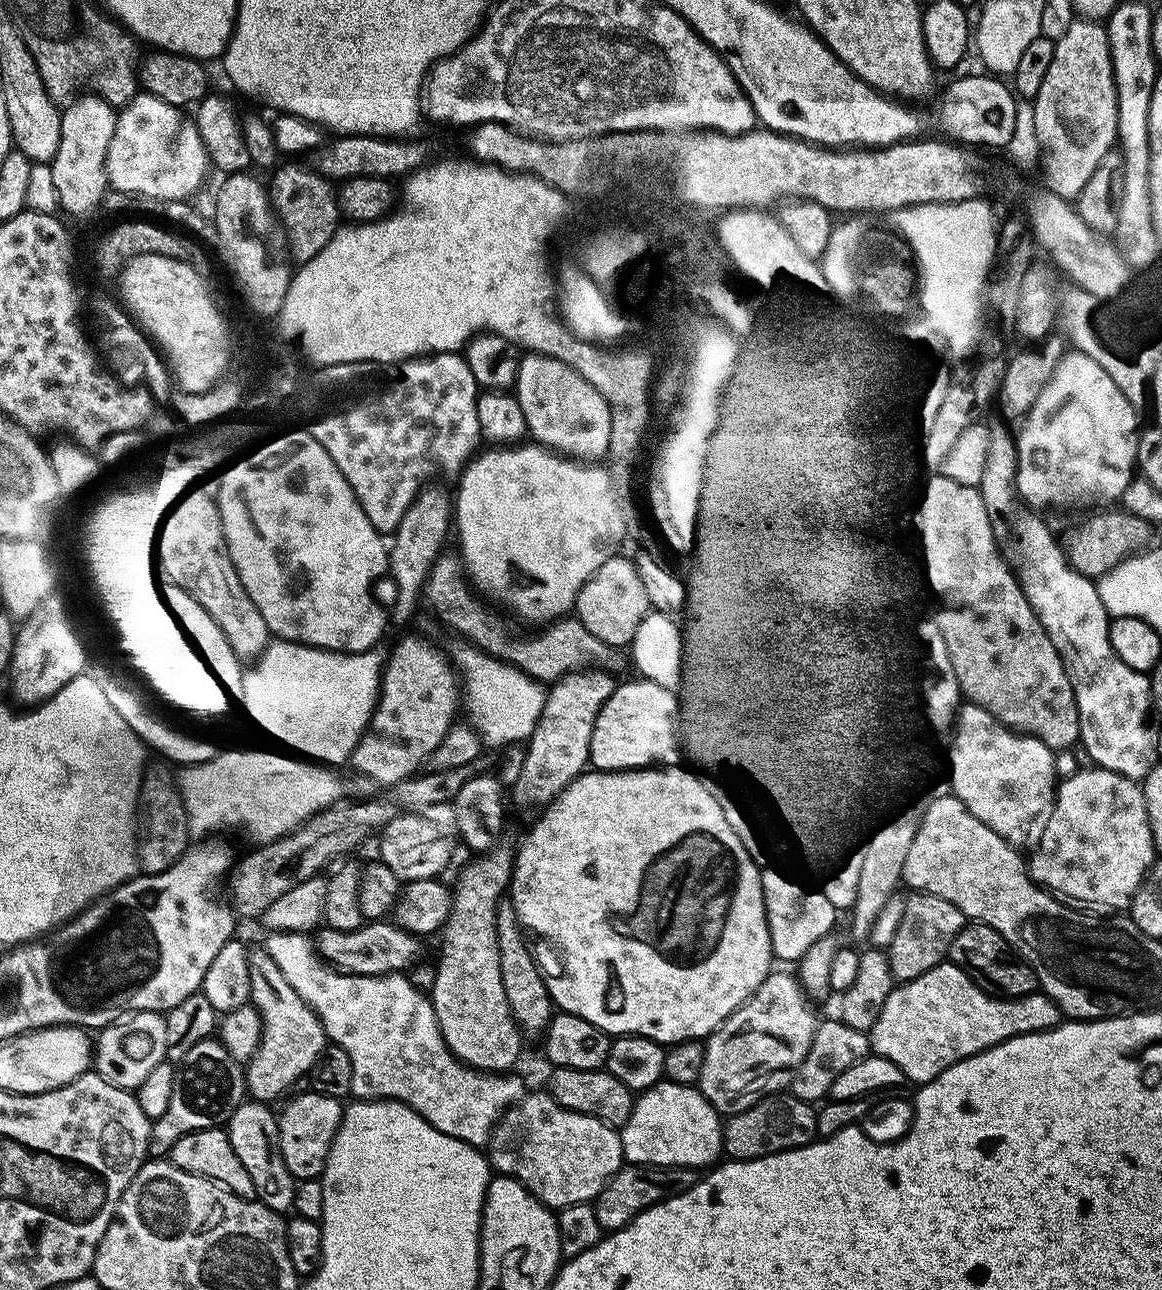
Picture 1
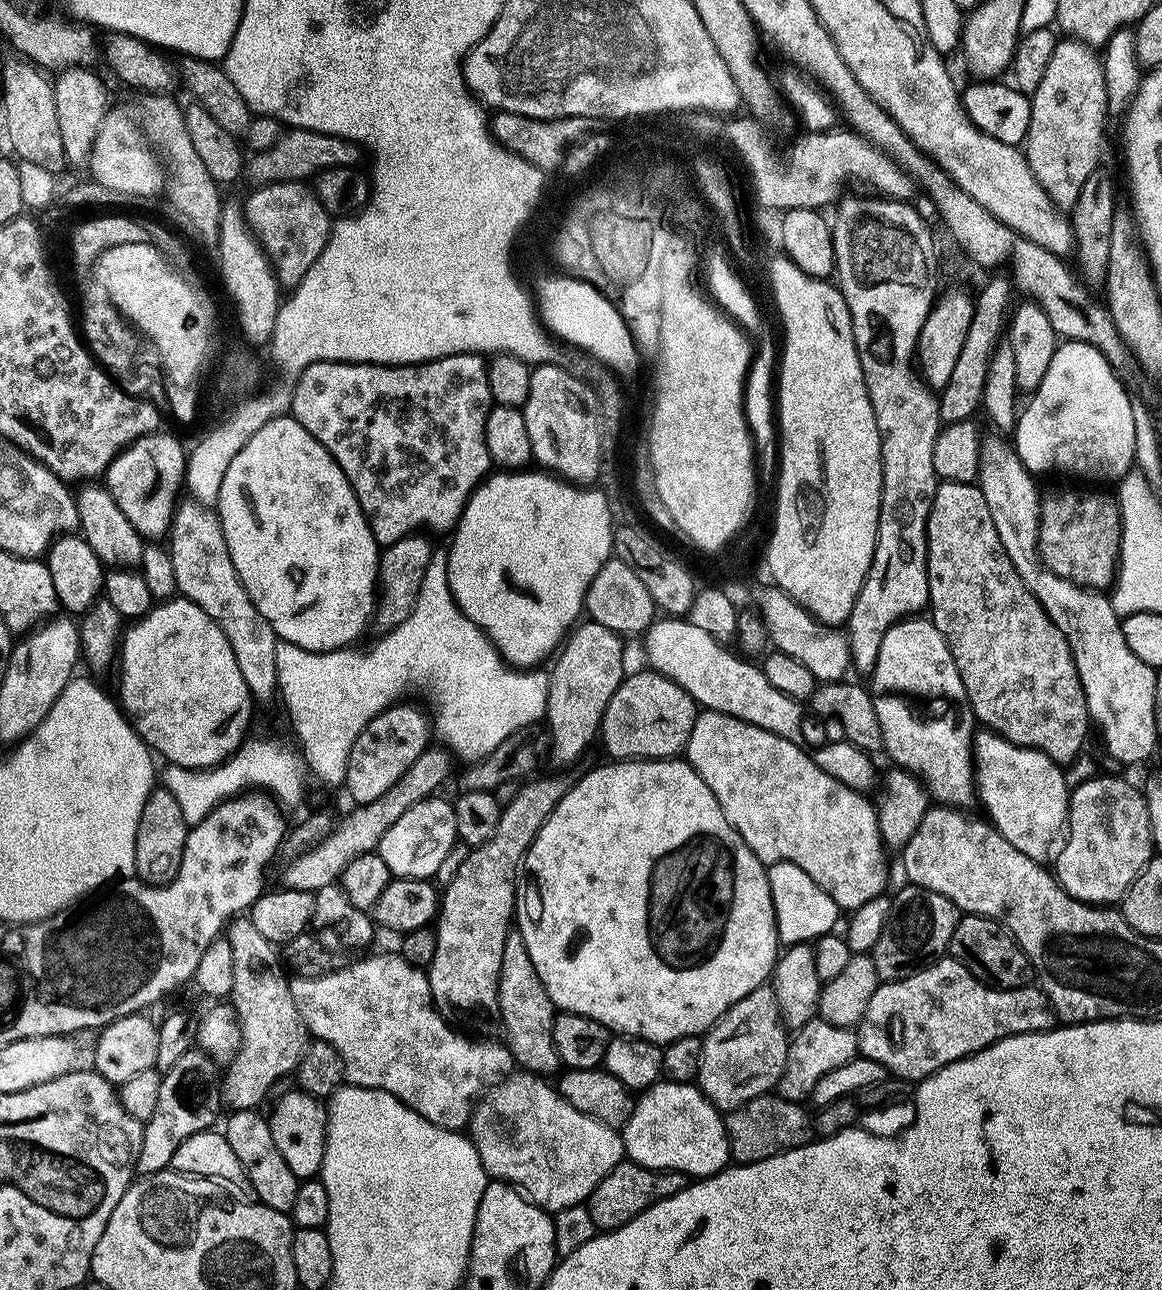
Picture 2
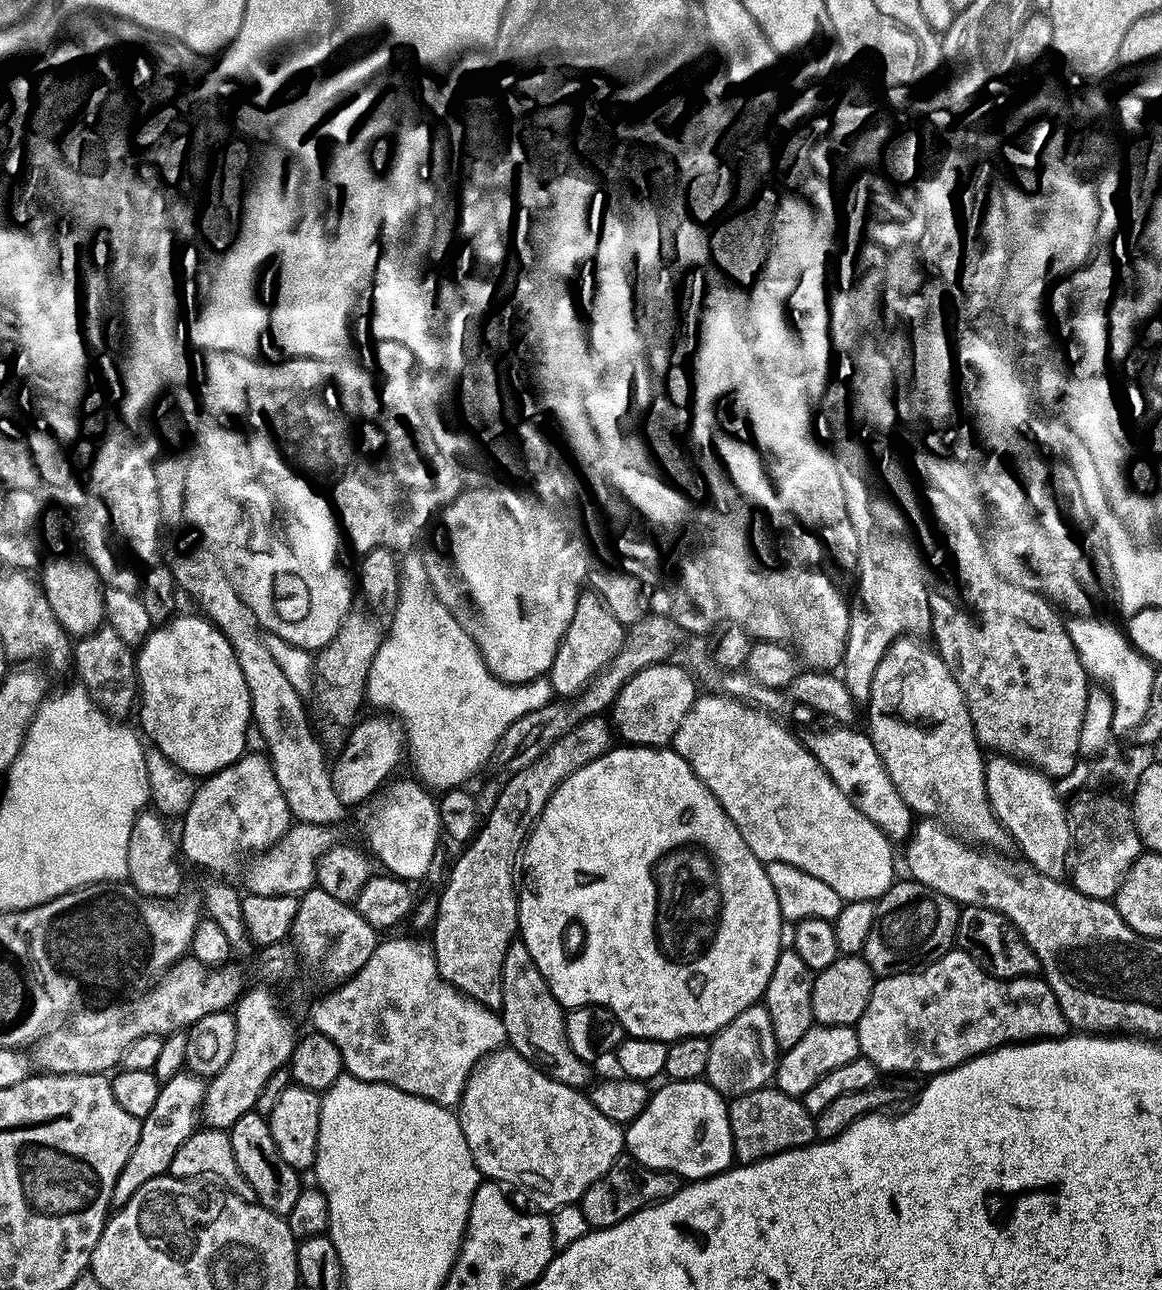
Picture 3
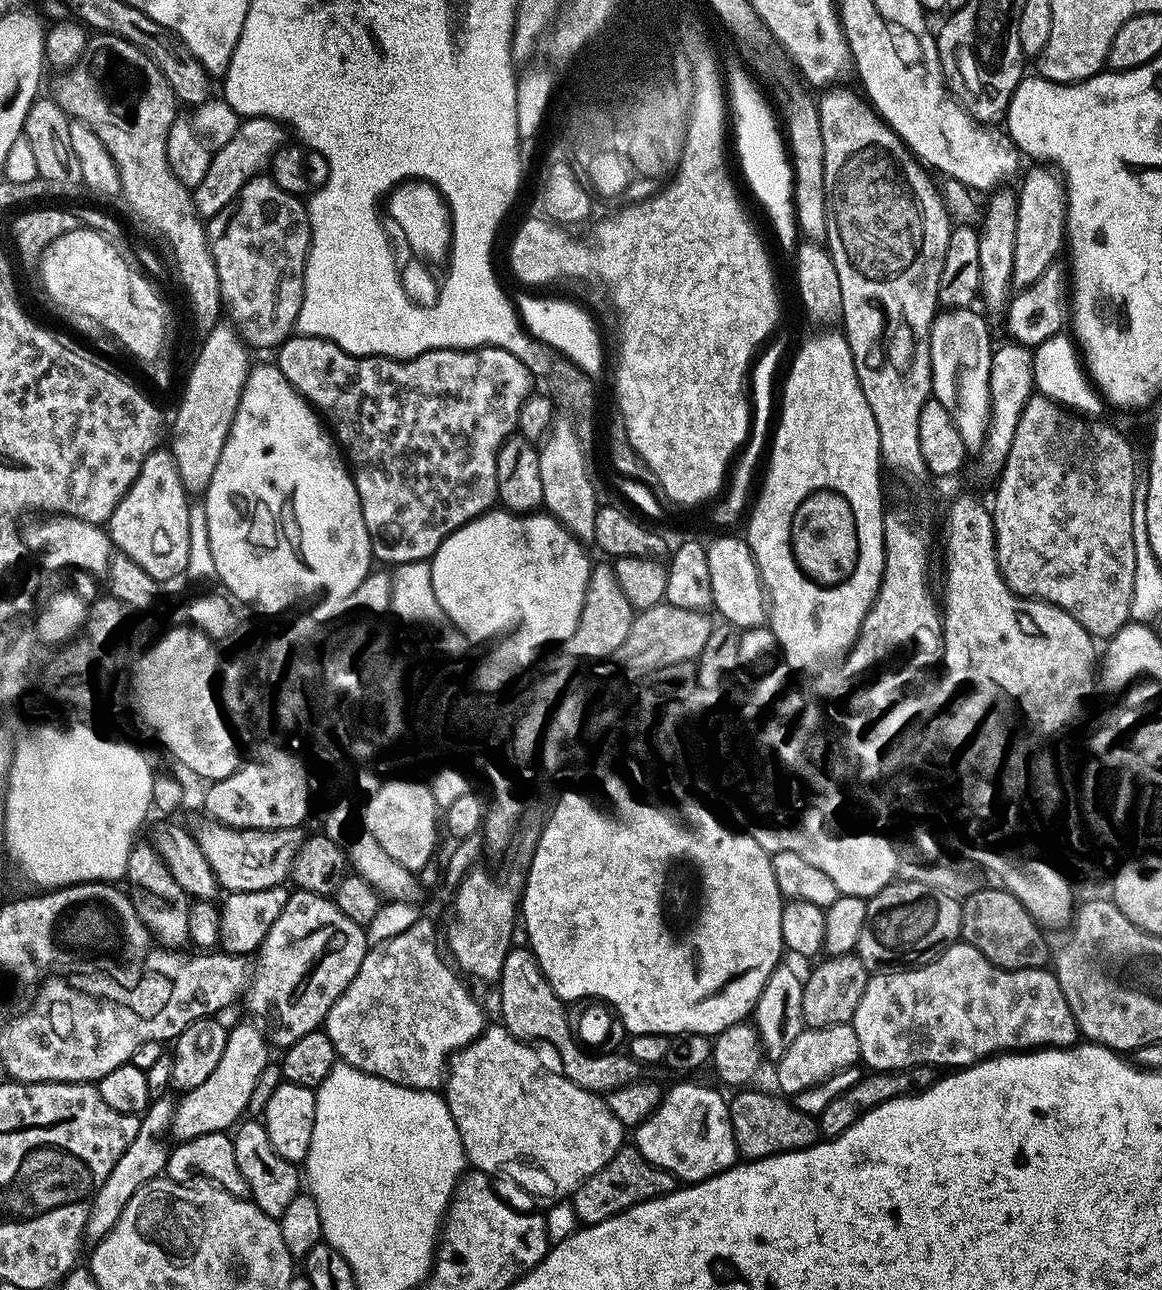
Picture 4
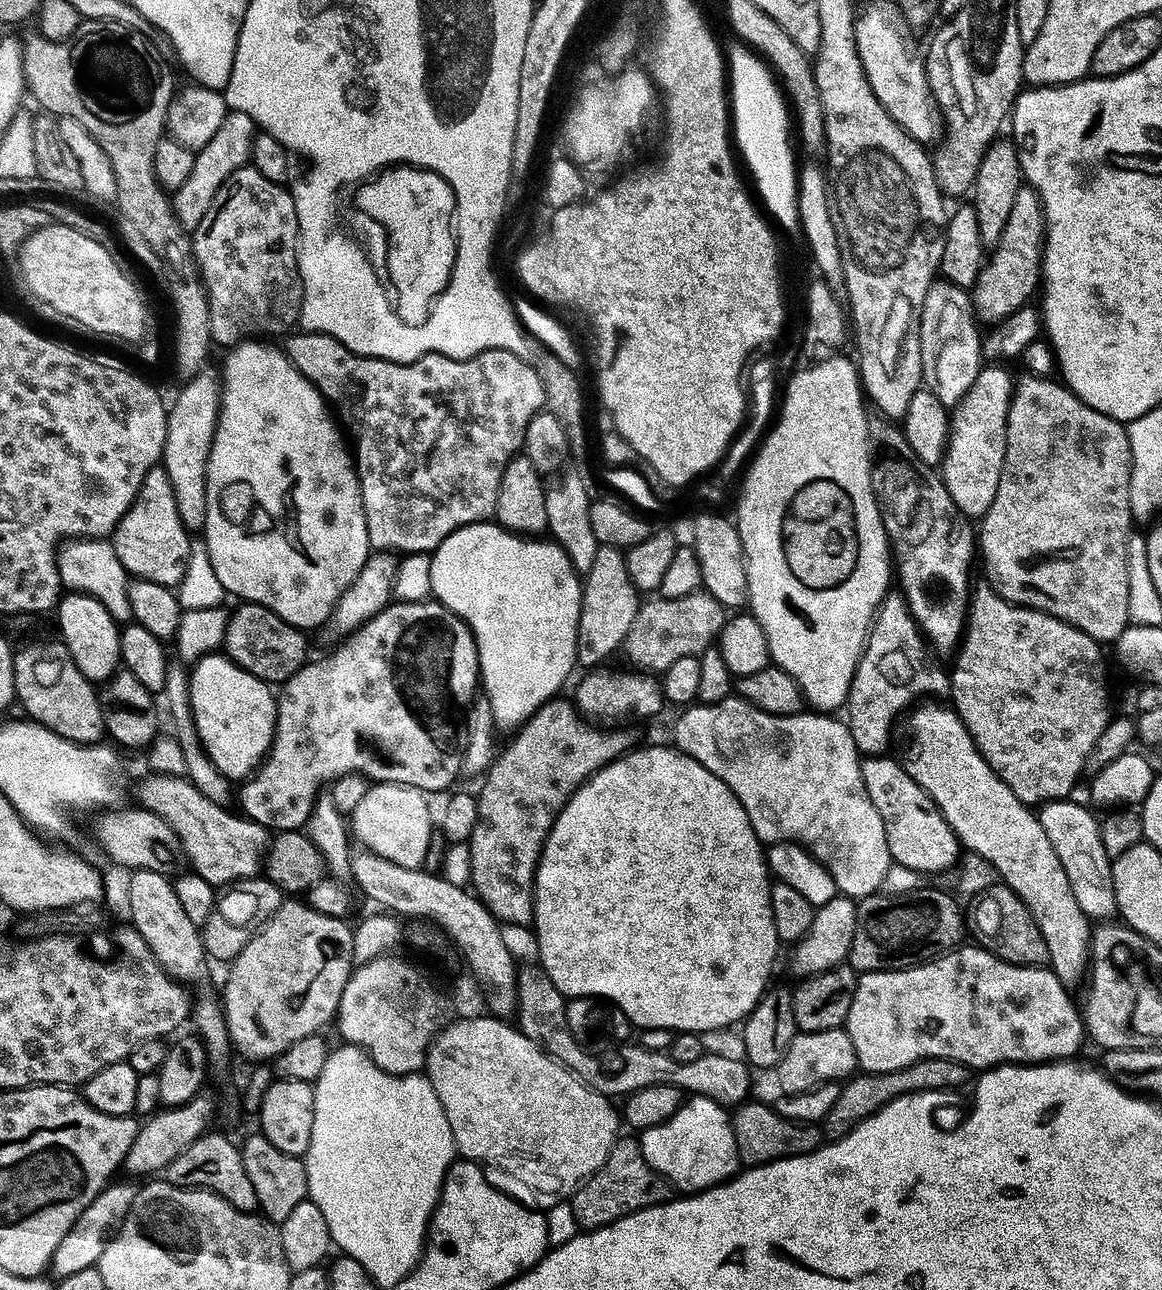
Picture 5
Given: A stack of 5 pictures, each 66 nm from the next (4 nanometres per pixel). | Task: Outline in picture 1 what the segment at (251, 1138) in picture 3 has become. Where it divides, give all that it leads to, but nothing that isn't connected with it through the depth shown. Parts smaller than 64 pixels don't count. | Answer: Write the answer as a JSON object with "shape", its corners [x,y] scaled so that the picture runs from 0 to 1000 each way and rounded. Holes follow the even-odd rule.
{"shape":[[[211,854],[204,859],[200,867],[194,872],[198,882],[198,888],[201,888],[201,895],[212,904],[219,916],[220,930],[228,933],[233,940],[250,940],[254,935],[254,926],[256,916],[246,907],[244,895],[241,891],[241,869],[238,863],[229,856]]]}

